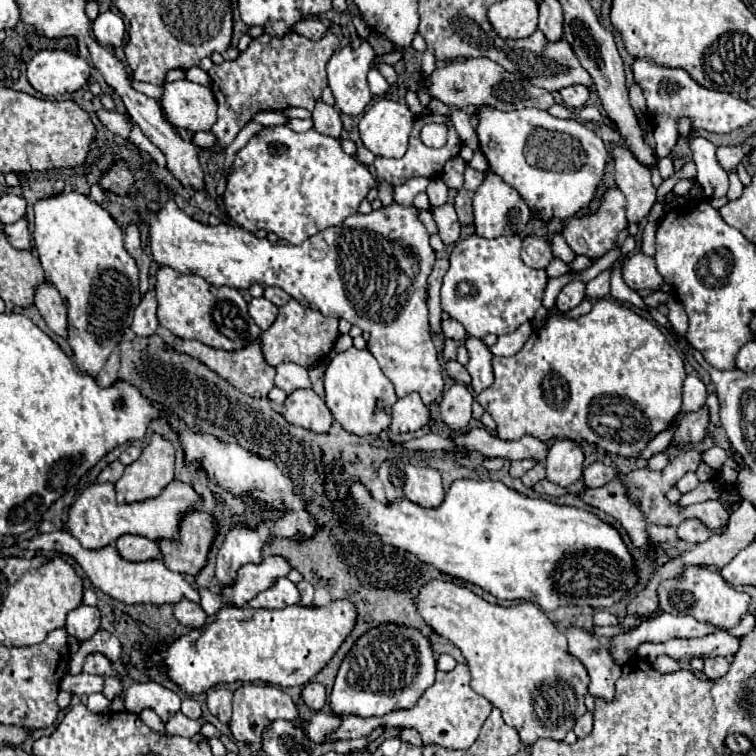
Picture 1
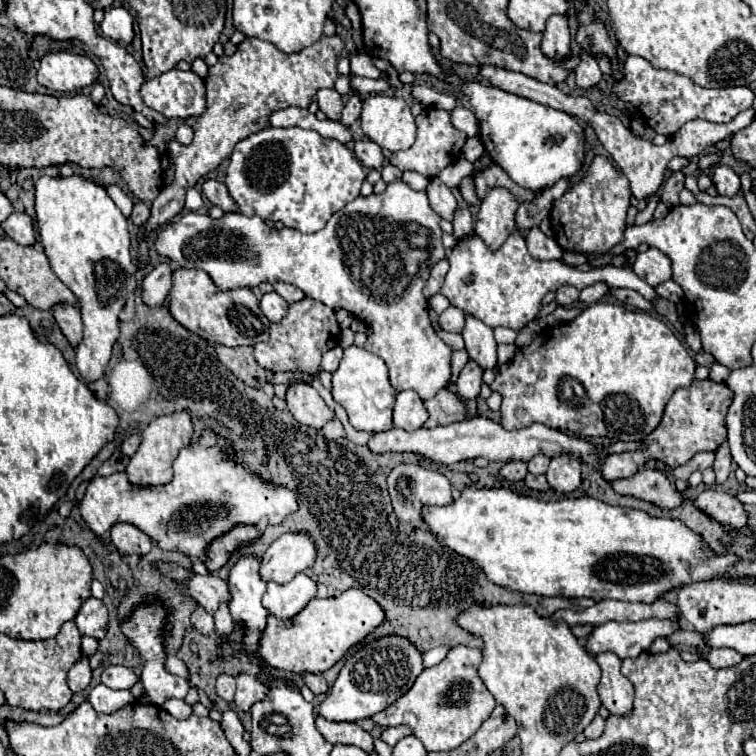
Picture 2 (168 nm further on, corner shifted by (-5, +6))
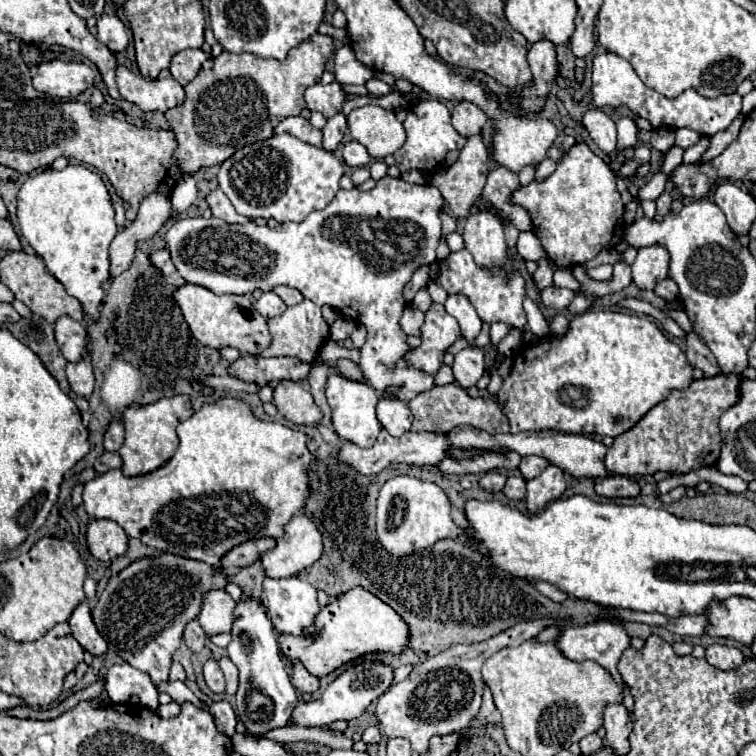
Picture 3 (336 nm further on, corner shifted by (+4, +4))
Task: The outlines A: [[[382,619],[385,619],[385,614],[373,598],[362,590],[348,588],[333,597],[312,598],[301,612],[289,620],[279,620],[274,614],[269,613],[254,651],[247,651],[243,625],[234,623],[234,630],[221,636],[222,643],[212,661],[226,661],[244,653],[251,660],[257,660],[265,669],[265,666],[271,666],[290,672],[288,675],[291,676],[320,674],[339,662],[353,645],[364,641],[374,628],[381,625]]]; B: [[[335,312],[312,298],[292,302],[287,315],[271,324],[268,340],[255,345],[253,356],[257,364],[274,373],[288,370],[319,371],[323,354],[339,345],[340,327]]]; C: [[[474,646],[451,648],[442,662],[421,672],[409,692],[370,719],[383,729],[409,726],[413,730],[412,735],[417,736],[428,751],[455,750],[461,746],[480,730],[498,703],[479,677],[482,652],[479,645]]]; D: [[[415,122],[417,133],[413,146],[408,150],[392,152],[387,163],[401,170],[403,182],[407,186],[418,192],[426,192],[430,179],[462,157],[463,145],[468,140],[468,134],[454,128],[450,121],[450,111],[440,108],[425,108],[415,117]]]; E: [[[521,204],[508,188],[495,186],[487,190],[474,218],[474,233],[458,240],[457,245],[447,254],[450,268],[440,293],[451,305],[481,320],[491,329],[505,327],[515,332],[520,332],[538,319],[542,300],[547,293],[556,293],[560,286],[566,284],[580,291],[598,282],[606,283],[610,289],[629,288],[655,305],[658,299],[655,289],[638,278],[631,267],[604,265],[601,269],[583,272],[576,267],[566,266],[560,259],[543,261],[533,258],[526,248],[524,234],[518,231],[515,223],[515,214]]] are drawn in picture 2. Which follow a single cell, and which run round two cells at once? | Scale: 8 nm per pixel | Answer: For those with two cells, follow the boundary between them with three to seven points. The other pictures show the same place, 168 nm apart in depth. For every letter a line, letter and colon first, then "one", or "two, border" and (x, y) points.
A: one
B: one
C: one
D: two, border (402, 173), (405, 170), (416, 171), (429, 179)
E: two, border (516, 229), (494, 249), (476, 233), (473, 233)

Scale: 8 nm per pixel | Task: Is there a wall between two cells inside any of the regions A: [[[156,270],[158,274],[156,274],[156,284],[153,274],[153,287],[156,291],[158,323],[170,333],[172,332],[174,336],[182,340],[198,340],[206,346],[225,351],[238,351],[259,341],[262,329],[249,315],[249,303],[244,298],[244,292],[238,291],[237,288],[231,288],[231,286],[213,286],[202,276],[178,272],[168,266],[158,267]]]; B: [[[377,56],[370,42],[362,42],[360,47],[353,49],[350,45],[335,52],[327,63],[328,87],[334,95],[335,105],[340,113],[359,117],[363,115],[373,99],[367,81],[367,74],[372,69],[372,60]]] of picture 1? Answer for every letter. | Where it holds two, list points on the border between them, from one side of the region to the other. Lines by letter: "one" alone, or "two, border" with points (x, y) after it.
A: one
B: one

